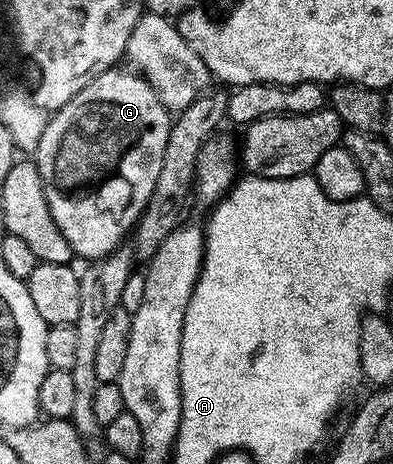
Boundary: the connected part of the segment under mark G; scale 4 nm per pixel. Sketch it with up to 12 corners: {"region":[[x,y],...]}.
{"region":[[101,72],[33,151],[76,259],[139,222],[172,115],[142,74]]}

